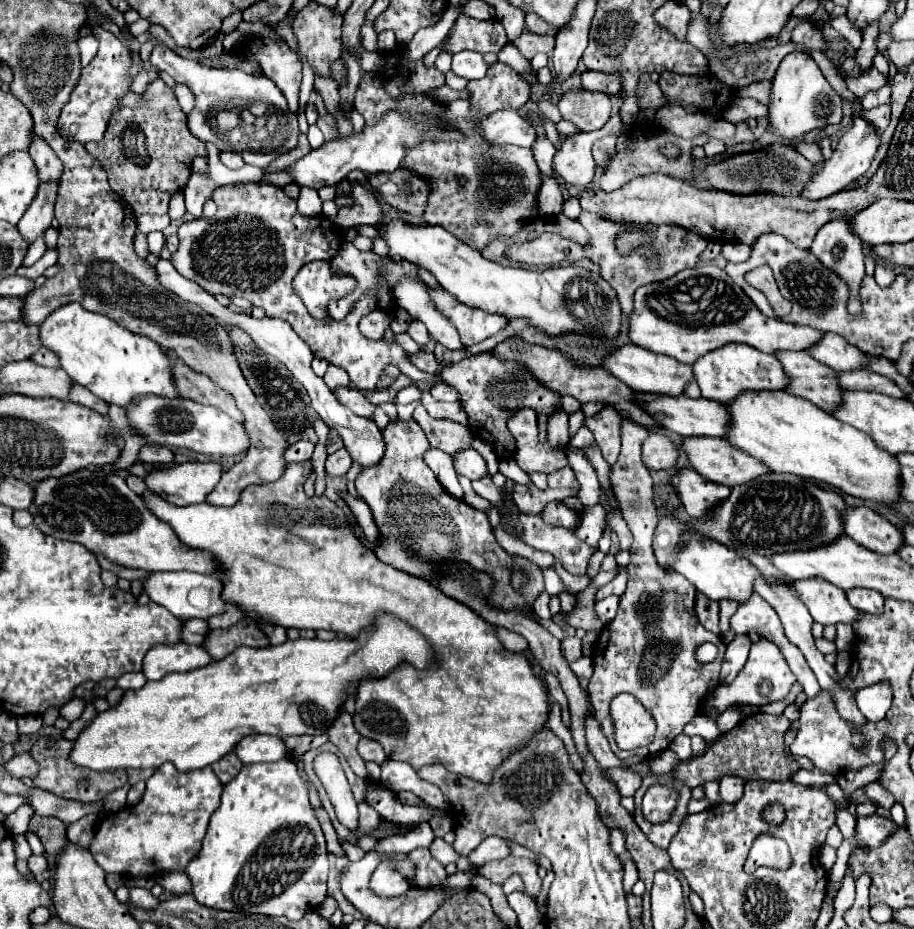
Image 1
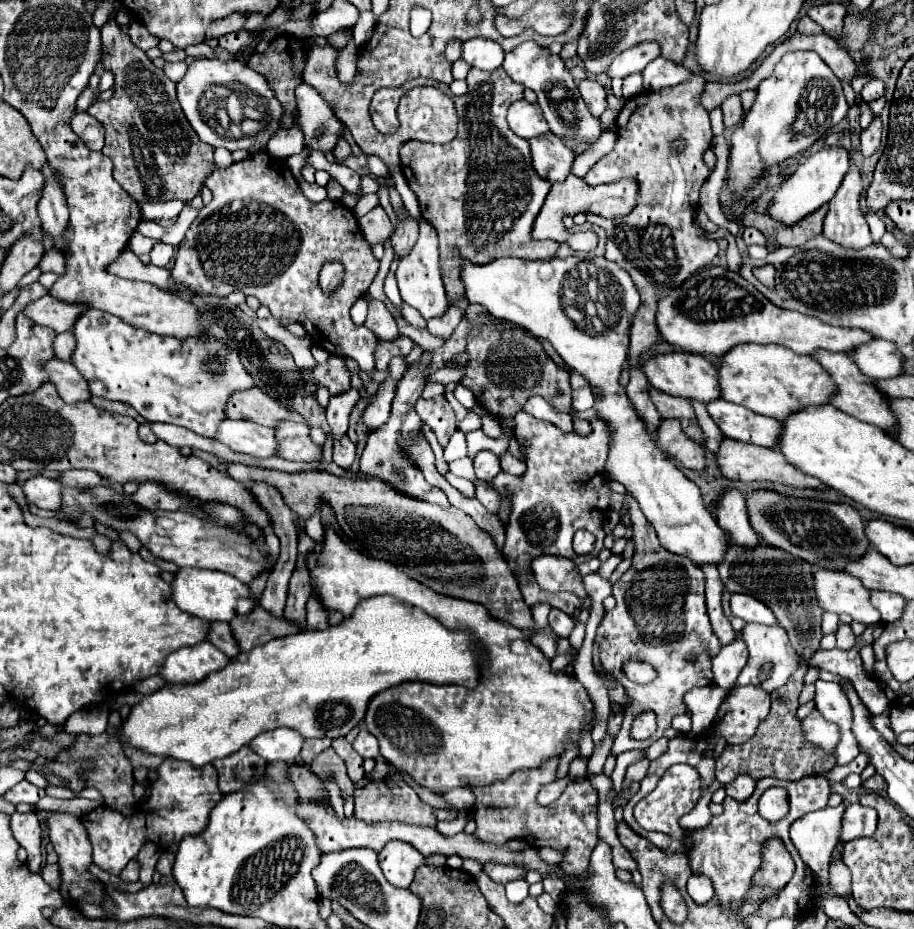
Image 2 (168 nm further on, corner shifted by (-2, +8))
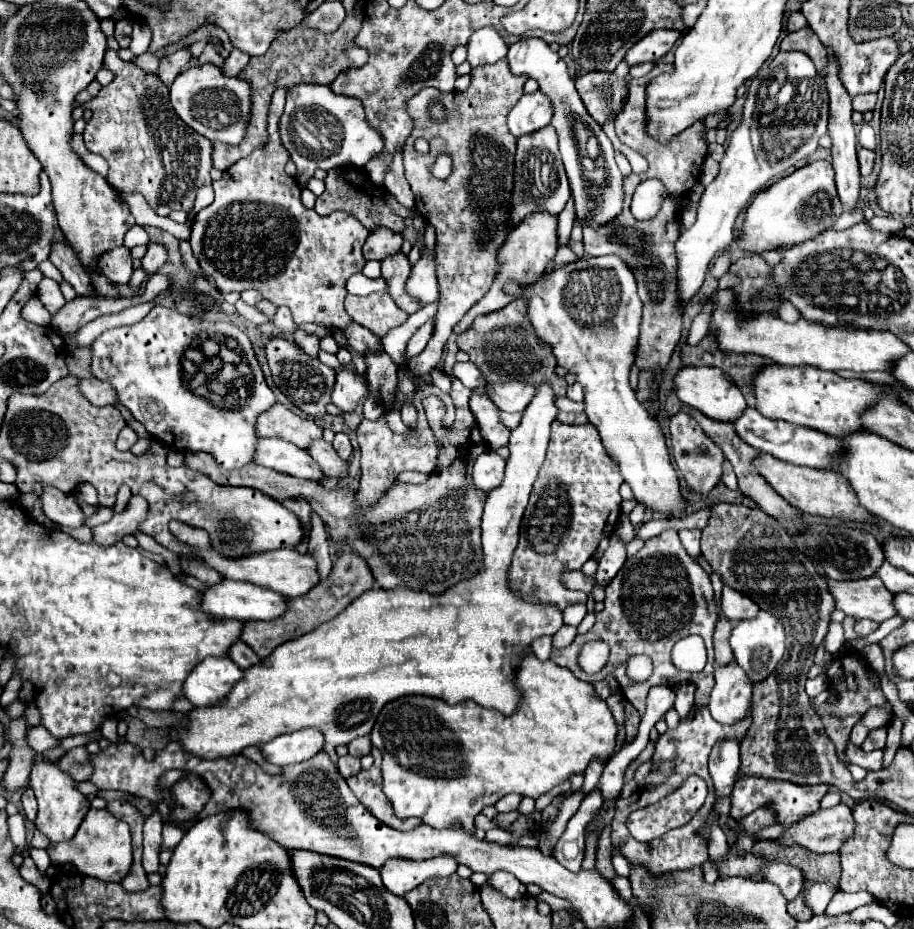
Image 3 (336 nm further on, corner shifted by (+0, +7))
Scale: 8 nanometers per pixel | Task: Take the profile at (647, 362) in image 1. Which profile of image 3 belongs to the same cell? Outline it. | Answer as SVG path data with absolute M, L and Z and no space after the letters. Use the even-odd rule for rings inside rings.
M681 366L677 370L677 374L673 376L673 390L683 404L697 408L711 420L733 422L747 406L741 390L731 382L729 374L725 374L713 366Z

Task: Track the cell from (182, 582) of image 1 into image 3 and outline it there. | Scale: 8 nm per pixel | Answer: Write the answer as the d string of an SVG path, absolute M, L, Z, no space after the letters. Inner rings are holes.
M223 578L217 584L207 584L205 590L201 590L201 600L199 606L205 614L215 616L215 618L225 618L225 620L271 620L283 614L285 610L285 598L281 594L275 594L273 590L259 588L249 582L239 582L239 580L229 580Z

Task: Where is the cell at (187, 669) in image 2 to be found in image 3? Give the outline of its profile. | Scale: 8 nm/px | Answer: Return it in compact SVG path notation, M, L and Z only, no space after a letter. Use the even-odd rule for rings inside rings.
M207 656L185 678L183 694L193 706L209 706L227 696L243 670L227 656Z

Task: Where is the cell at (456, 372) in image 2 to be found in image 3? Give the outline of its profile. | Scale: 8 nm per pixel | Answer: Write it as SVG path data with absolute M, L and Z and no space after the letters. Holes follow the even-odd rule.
M457 362L453 366L453 374L467 386L467 388L477 388L485 386L483 376L479 374L479 368L473 362Z

